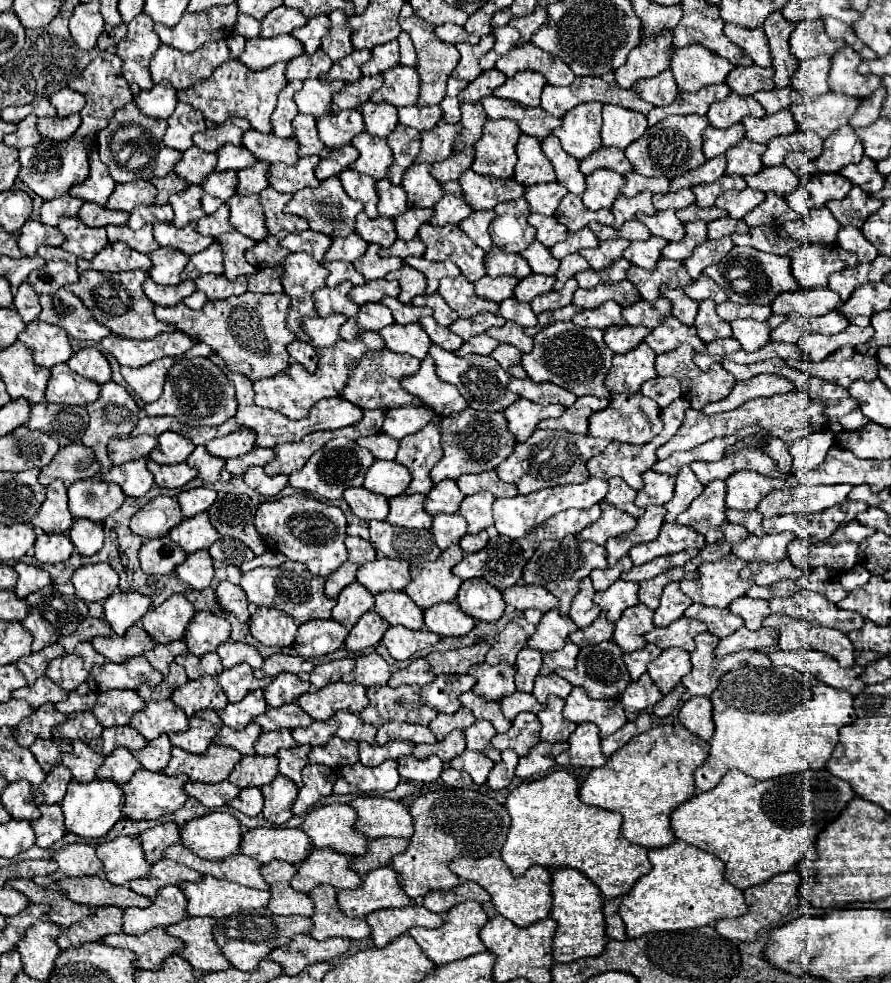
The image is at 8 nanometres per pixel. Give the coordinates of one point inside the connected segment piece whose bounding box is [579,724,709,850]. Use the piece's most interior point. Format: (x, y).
(653, 773)

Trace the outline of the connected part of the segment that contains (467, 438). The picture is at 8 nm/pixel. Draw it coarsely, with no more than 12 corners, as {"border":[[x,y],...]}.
{"border":[[499,412],[443,416],[433,482],[495,470],[515,446]]}

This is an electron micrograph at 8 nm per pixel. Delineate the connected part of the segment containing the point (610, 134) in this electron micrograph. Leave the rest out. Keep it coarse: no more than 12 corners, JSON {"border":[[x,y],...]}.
{"border":[[603,106],[603,146],[625,150],[647,130],[647,116]]}

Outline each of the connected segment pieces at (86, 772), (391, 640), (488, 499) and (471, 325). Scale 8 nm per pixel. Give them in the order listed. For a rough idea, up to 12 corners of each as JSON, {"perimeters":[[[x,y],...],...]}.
{"perimeters":[[[81,740],[63,756],[79,782],[95,780],[105,756]],[[391,626],[383,644],[395,660],[439,642],[429,630]],[[491,492],[463,498],[459,514],[469,534],[493,524]],[[491,312],[459,318],[449,326],[467,342],[491,326],[503,326],[503,318]]]}

